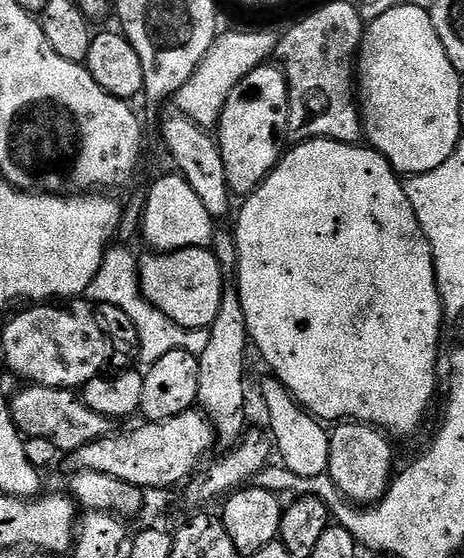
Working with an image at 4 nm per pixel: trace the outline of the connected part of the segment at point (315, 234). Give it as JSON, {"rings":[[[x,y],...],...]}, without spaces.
{"rings":[[[305,140],[288,147],[278,166],[261,182],[259,189],[242,201],[239,225],[233,228],[239,251],[239,297],[245,310],[249,340],[254,347],[255,344],[259,347],[264,362],[275,371],[274,379],[320,422],[331,420],[371,424],[392,437],[413,435],[422,426],[435,400],[435,387],[439,384],[439,339],[443,336],[445,325],[429,238],[425,238],[421,222],[417,222],[417,214],[403,186],[404,181],[391,163],[370,146],[356,146],[336,140]]]}

